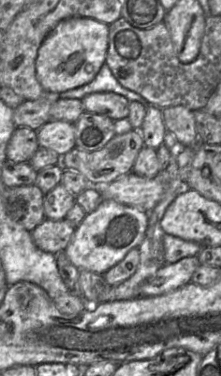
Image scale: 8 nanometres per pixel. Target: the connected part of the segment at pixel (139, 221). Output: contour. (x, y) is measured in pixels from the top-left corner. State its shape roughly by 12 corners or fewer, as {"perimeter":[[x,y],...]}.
{"perimeter":[[102,198],[63,251],[104,274],[138,247],[148,212]]}

